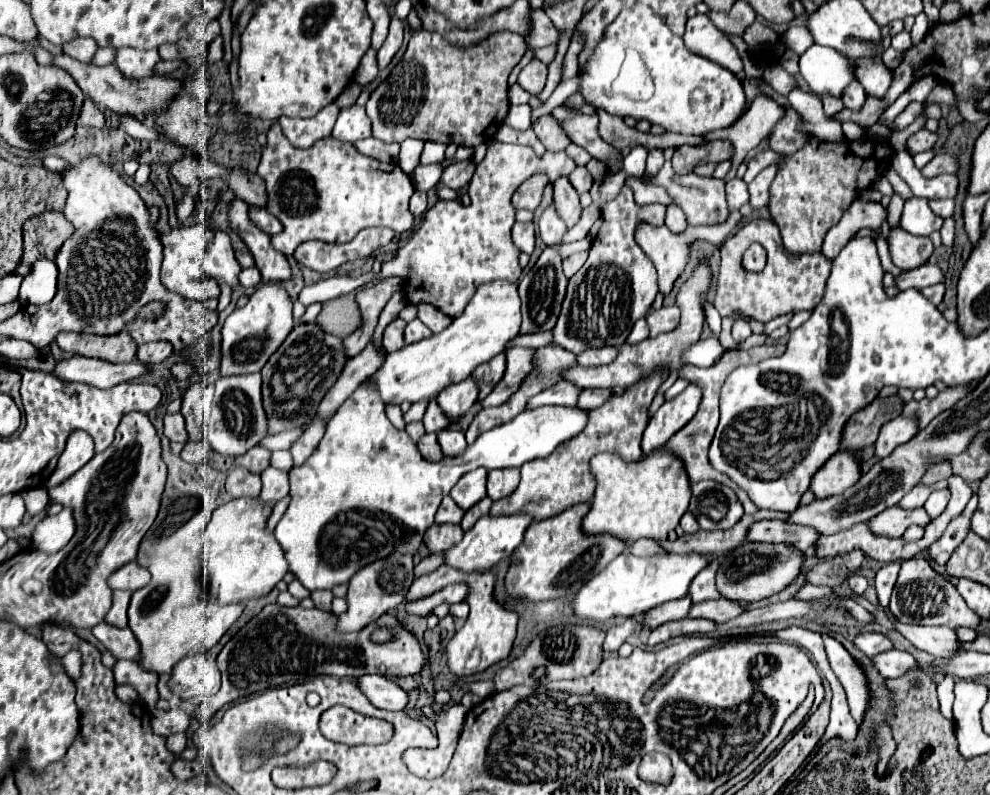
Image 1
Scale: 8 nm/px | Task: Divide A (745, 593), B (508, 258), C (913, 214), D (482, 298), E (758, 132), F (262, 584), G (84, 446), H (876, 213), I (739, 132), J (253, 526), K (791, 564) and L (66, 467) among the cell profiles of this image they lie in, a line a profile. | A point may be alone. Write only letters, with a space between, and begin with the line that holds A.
A K
B
C
D
E I
F J
G L
H

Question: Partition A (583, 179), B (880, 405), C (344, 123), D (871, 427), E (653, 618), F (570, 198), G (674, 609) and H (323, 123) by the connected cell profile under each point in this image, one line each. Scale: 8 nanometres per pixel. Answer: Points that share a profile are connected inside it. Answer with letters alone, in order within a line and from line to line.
A
B D
C
E G
F
H

